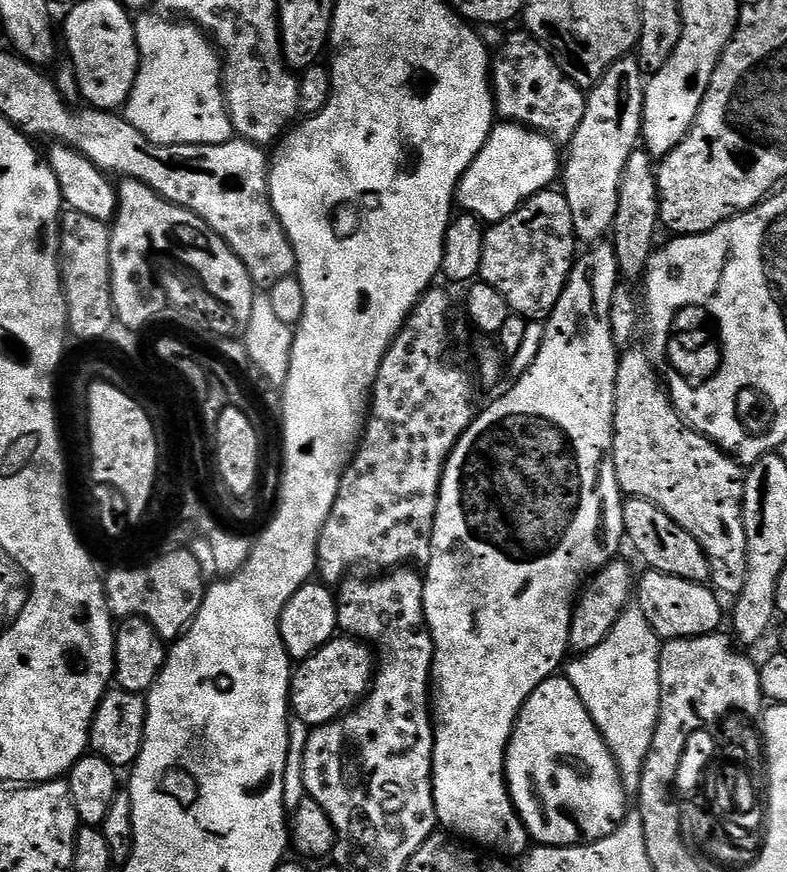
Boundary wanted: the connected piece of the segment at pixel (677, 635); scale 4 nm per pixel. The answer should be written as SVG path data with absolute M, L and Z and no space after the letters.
M651 570L639 577L634 588L635 599L642 614L646 614L646 622L656 631L661 641L689 640L692 636L710 636L717 631L720 619L725 619L726 612L720 609L721 597L708 584L695 584L686 578L674 578L670 574L662 574Z

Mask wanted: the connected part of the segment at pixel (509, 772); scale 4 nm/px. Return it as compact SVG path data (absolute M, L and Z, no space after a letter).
M564 674L546 677L533 690L530 698L526 698L508 740L504 775L512 805L520 815L525 831L540 846L570 848L577 844L593 844L614 834L630 811L630 793L624 789L616 759L597 730L582 698L578 698L578 692Z

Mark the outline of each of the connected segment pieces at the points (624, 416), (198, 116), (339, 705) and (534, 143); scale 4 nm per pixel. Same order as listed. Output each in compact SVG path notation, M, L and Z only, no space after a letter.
M632 348L616 362L614 386L614 426L612 454L616 481L625 497L645 500L658 506L682 530L686 530L702 546L712 567L710 584L717 593L735 598L746 586L746 530L744 529L745 469L729 453L723 452L712 440L687 427L668 399L662 381L648 359L647 351Z
M150 14L137 15L134 20L136 26L136 45L140 51L140 65L136 71L136 81L132 87L132 92L128 96L126 105L126 118L130 122L130 126L134 126L134 130L141 132L151 144L221 144L233 139L232 120L228 115L228 107L224 105L222 60L211 39L191 22L177 22L175 19L165 18L160 14L146 15Z
M343 634L322 645L313 656L299 661L292 673L290 712L306 725L319 726L351 712L368 692L374 675L374 653L362 640Z
M500 122L493 127L482 150L470 162L464 177L456 186L455 203L465 213L475 216L485 225L502 222L532 196L551 189L562 172L562 158L554 152L555 145L540 132L533 132L523 124Z

